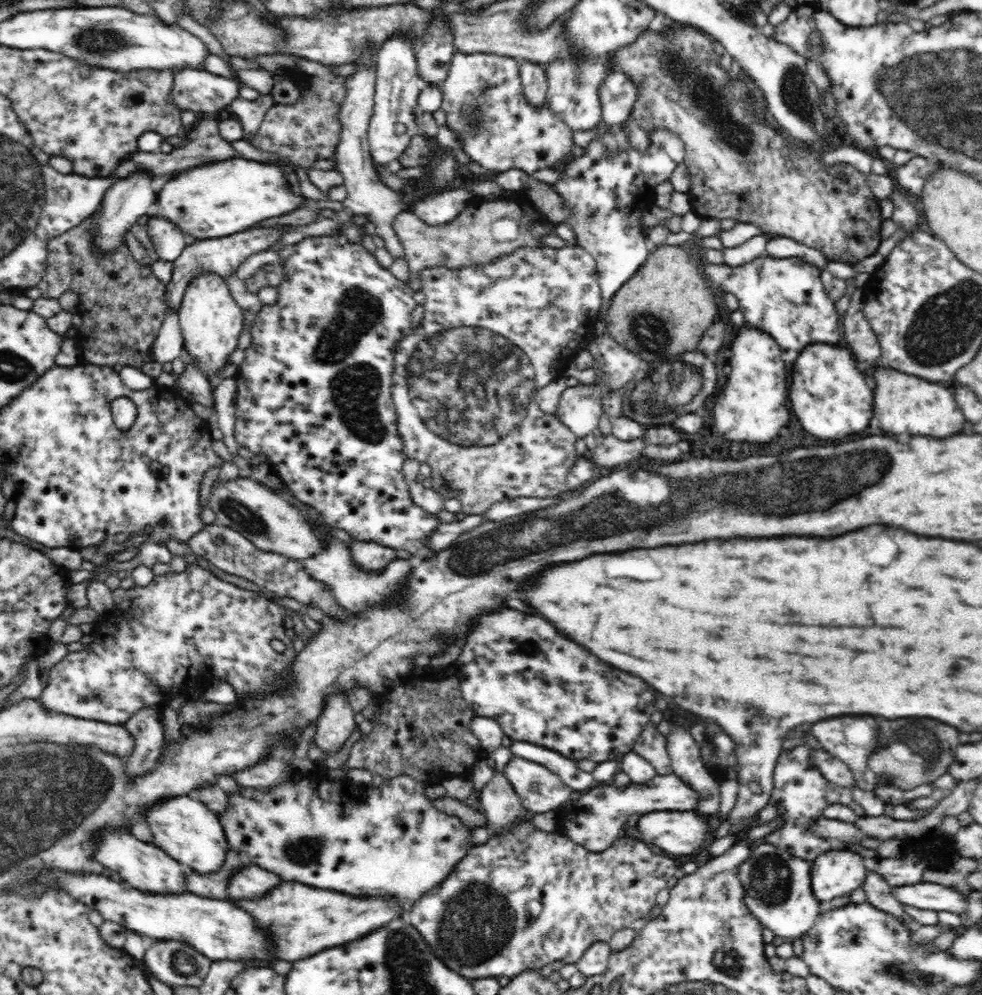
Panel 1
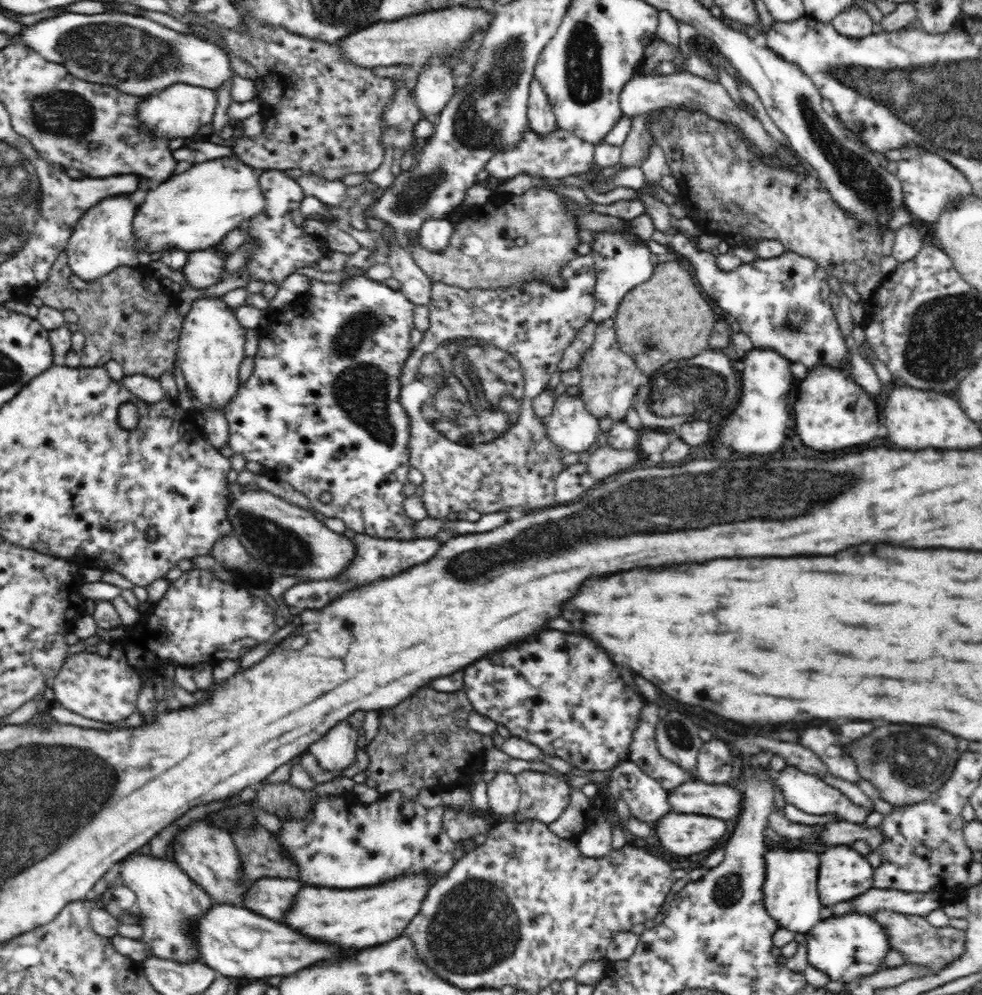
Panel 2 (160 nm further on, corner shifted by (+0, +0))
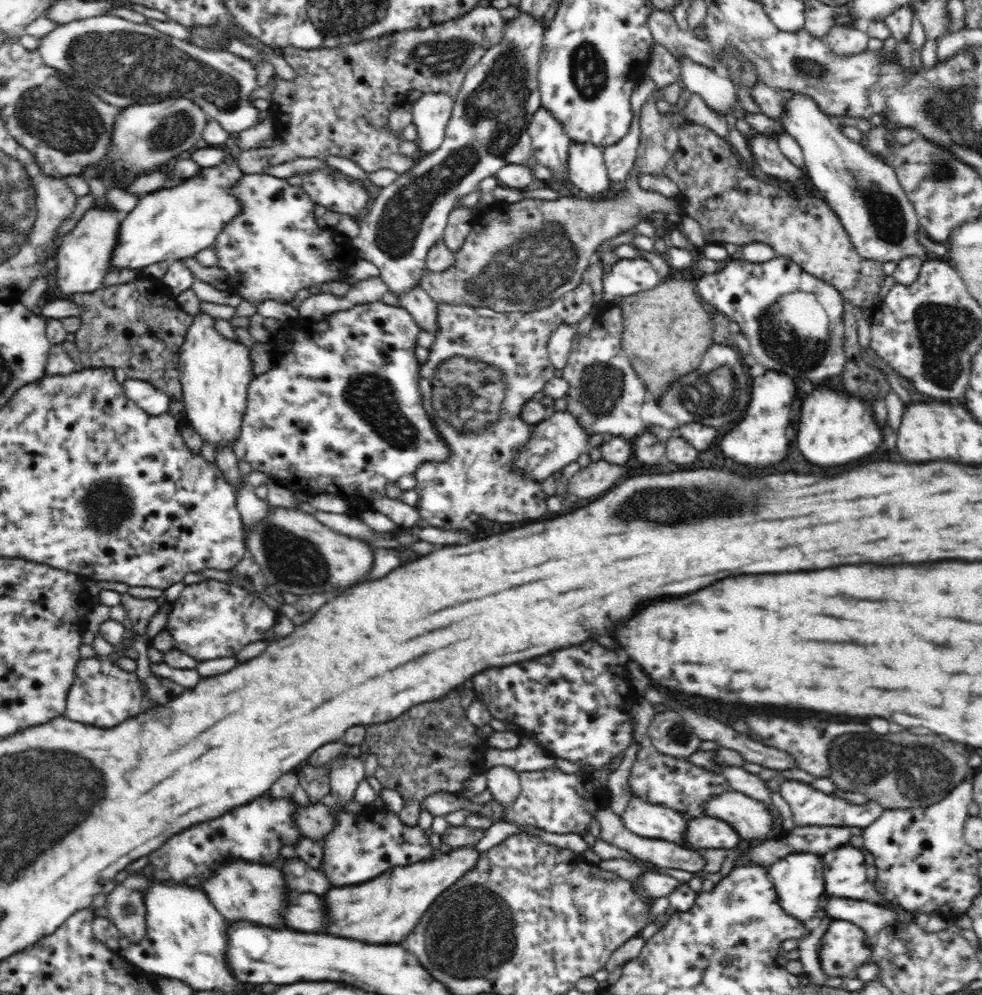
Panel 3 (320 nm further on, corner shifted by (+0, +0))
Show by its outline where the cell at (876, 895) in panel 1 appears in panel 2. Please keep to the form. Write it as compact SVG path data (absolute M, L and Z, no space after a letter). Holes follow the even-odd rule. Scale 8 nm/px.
M892 911L878 912L873 918L887 932L891 950L901 952L905 964L926 966L930 970L929 974L938 974L946 964L964 954L965 931L951 925L938 928L928 923L924 917Z

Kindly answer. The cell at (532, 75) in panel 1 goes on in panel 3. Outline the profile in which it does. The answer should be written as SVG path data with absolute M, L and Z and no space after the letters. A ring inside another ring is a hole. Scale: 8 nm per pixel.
M540 106L532 115L527 131L531 138L531 153L538 163L552 172L549 185L562 192L579 194L578 188L564 177L572 140L564 132L562 123L549 110Z

